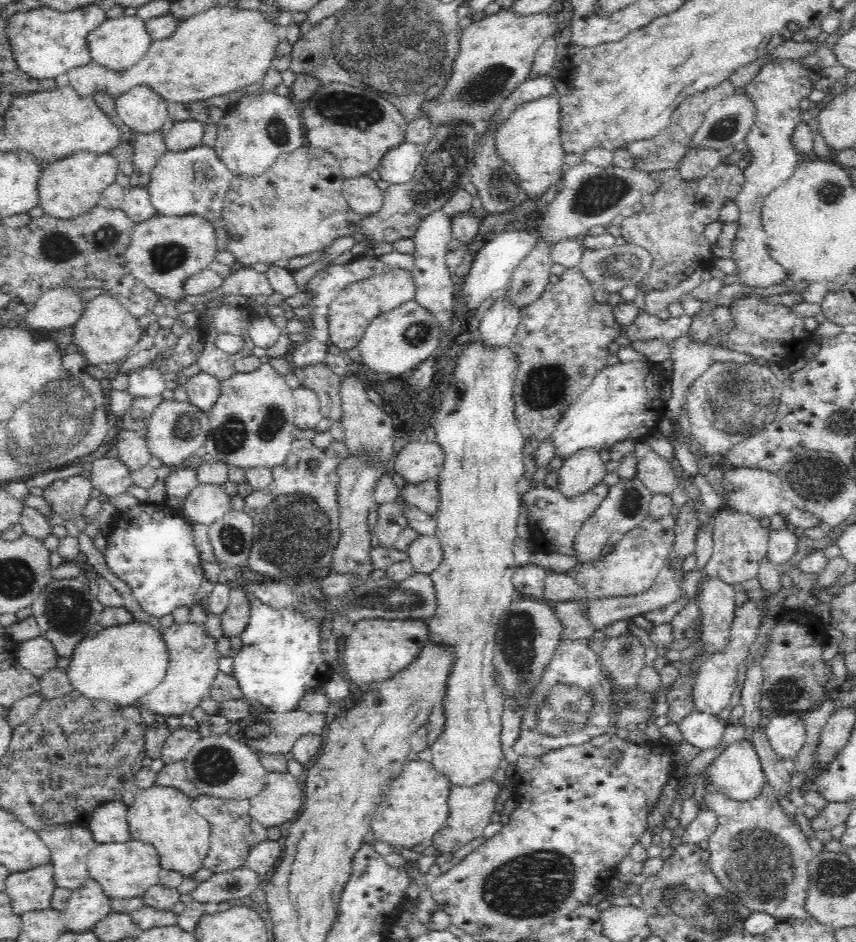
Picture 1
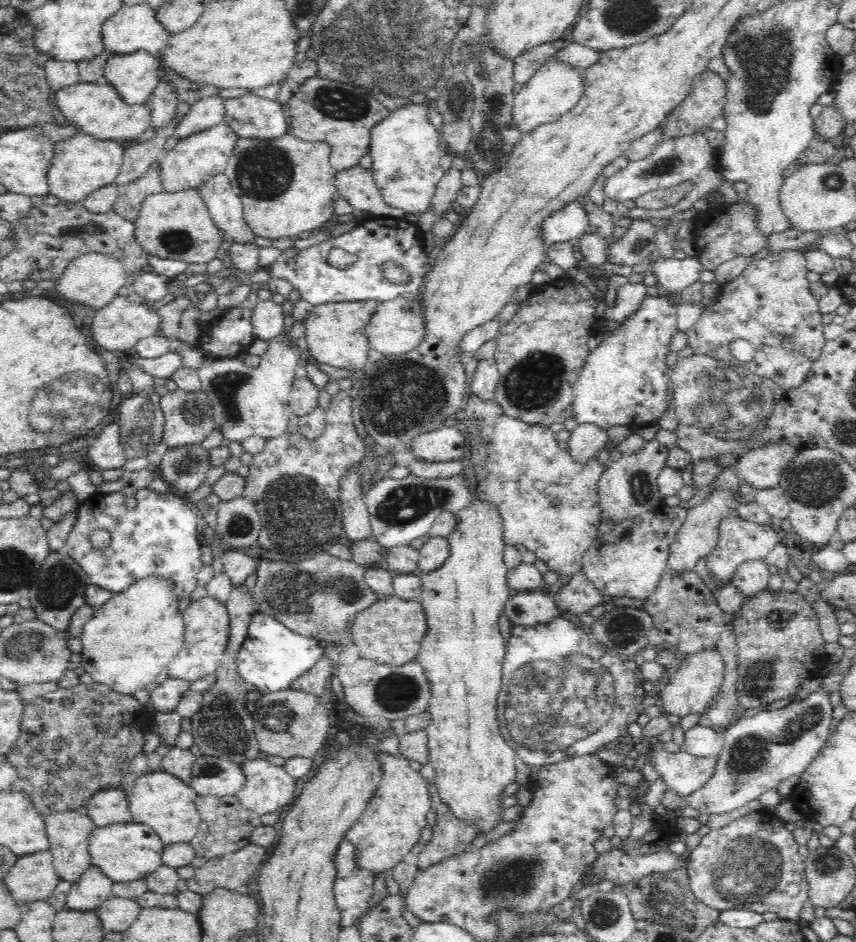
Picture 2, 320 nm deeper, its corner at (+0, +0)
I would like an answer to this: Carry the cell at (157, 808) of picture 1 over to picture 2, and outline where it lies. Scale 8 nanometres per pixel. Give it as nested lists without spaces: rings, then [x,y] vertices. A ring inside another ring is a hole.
[[[162,770],[148,771],[135,780],[132,790],[127,793],[131,822],[144,824],[158,833],[165,847],[170,844],[189,843],[196,834],[201,821],[195,805],[197,792],[179,778]]]

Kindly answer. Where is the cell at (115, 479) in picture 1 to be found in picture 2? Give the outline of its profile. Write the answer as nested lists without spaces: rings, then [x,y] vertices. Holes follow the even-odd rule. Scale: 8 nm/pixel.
[[[117,423],[106,426],[83,455],[89,455],[92,464],[101,471],[124,467],[128,459],[120,441],[120,427]]]

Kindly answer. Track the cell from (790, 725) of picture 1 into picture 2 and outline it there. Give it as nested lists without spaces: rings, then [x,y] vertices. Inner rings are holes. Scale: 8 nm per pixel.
[[[820,690],[808,694],[804,700],[794,699],[787,706],[780,709],[762,710],[760,714],[755,716],[739,719],[723,731],[724,748],[718,754],[719,761],[714,776],[708,780],[708,784],[704,788],[700,788],[690,796],[682,797],[681,800],[685,805],[697,809],[702,814],[702,818],[705,819],[709,815],[724,814],[742,808],[751,800],[757,799],[760,794],[764,794],[766,790],[776,788],[790,776],[802,774],[820,754],[824,746],[828,744],[826,740],[830,736],[832,710],[833,707],[829,697]]]

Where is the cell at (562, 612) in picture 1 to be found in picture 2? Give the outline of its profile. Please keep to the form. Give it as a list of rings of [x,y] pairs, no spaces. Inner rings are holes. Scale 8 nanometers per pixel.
[[[584,573],[572,575],[571,580],[561,588],[556,596],[555,603],[566,617],[575,619],[576,616],[588,614],[592,608],[603,604],[603,594],[586,579]]]

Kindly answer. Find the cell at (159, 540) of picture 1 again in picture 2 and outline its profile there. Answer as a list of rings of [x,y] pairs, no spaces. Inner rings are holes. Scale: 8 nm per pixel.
[[[141,488],[129,497],[123,493],[109,496],[96,493],[89,500],[80,502],[78,520],[68,536],[64,550],[86,572],[89,584],[105,588],[115,595],[124,592],[138,580],[149,578],[171,582],[172,596],[183,603],[197,588],[197,575],[203,566],[199,539],[200,517],[181,500],[179,493],[160,493],[152,488]],[[108,529],[112,542],[106,552],[94,550],[90,534],[94,530]]]

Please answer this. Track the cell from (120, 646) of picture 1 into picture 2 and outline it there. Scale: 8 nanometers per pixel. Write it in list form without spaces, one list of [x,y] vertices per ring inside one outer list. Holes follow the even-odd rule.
[[[164,579],[138,580],[124,592],[112,596],[84,625],[80,636],[83,646],[80,664],[84,672],[88,672],[94,682],[109,686],[118,694],[130,695],[144,690],[164,672],[184,646],[185,626],[179,609],[181,606],[183,602],[172,596],[171,582]]]

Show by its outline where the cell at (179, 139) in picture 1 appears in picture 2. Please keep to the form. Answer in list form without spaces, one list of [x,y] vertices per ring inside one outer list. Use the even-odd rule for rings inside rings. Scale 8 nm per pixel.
[[[219,94],[196,102],[178,121],[173,137],[179,139],[188,138],[192,134],[204,132],[204,130],[222,123],[225,108],[224,99]]]

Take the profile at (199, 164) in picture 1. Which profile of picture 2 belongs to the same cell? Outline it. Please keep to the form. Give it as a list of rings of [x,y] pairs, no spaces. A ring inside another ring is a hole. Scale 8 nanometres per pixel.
[[[224,122],[204,132],[180,139],[159,159],[159,179],[164,191],[171,195],[182,191],[200,191],[200,188],[206,184],[206,180],[212,180],[216,174],[224,172],[238,139],[235,132]]]

